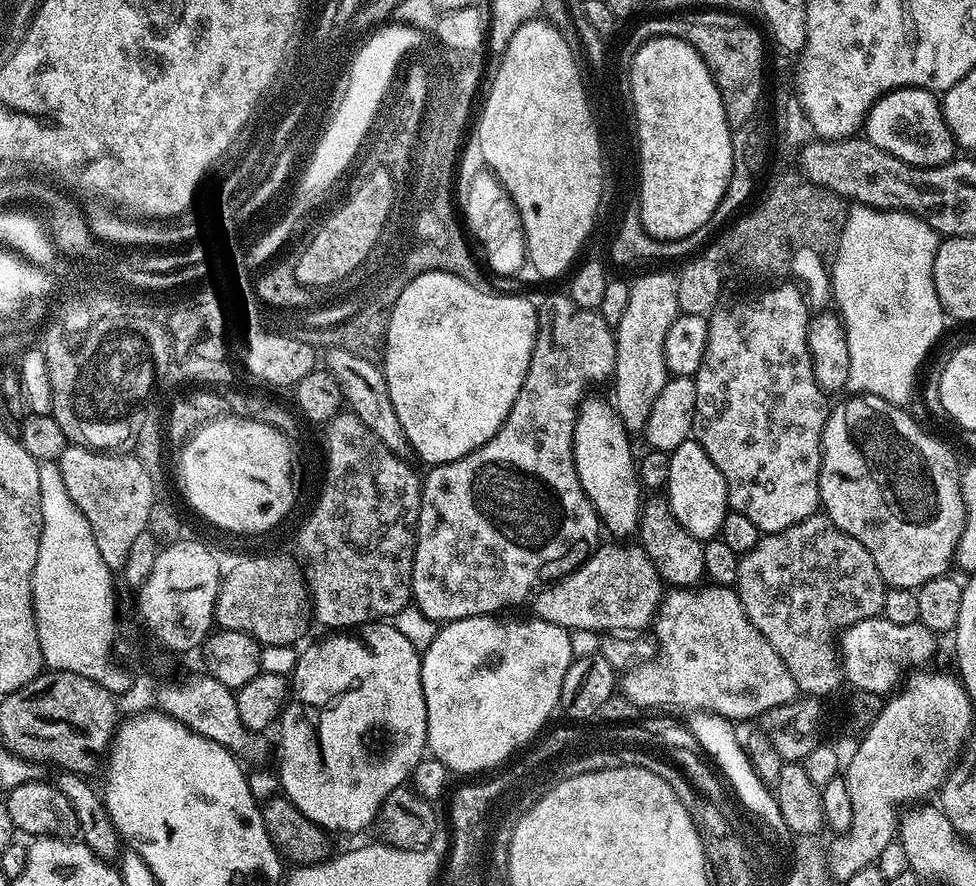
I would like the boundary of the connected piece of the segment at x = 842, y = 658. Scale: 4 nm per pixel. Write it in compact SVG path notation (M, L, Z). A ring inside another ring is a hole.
M883 618L859 620L843 629L838 636L838 661L842 676L853 685L853 689L888 694L893 691L892 675L907 664L922 666L936 652L937 633L924 624L897 626L895 622Z

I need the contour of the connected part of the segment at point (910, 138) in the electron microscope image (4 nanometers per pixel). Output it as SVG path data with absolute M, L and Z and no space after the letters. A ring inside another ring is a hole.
M896 88L881 96L869 110L862 132L874 146L902 158L902 162L915 168L937 168L948 163L958 152L941 101L927 88Z

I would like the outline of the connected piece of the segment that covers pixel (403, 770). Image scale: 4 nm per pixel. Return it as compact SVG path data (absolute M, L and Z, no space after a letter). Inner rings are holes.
M392 622L365 624L359 629L358 635L360 635L360 640L356 634L328 634L325 640L310 645L297 658L296 669L293 670L292 676L290 675L290 692L300 692L300 696L304 696L304 700L308 700L308 704L312 704L312 708L316 708L316 712L324 712L324 716L320 716L320 768L316 768L316 764L312 764L312 772L316 772L316 776L312 776L312 780L316 780L316 784L312 784L312 820L320 828L332 834L334 832L360 832L367 824L369 827L379 814L386 794L390 794L390 790L401 787L411 777L414 766L421 756L425 755L428 743L426 698L420 677L421 653L411 644L409 638L395 628ZM324 780L340 780L340 808L328 808L328 800L324 800L324 796L316 796L316 788L328 788L328 784L324 784Z

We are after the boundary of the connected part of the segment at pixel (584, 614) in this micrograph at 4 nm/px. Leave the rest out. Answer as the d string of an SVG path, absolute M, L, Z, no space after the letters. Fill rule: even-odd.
M601 543L587 560L567 573L565 580L557 579L539 591L534 598L535 615L565 630L594 630L601 634L640 634L647 624L649 627L660 611L666 585L643 548L623 548L623 543L612 543L616 544Z

